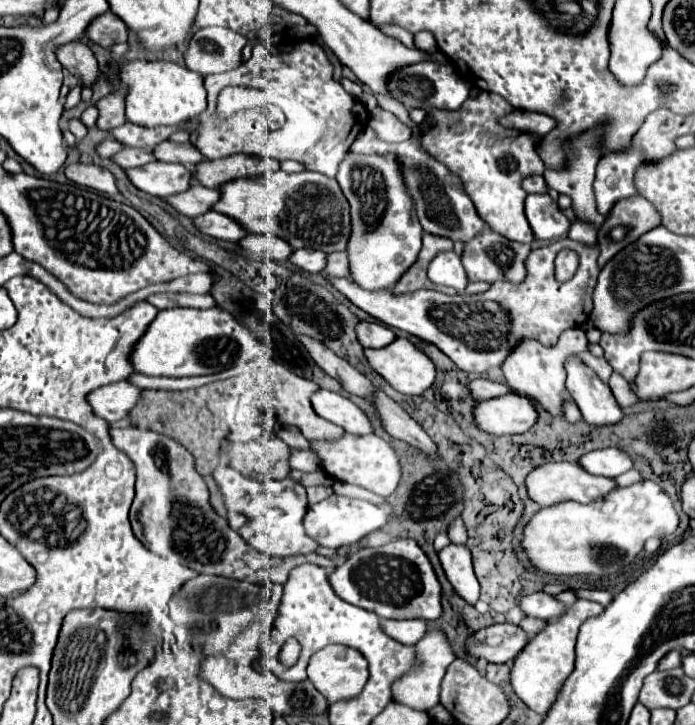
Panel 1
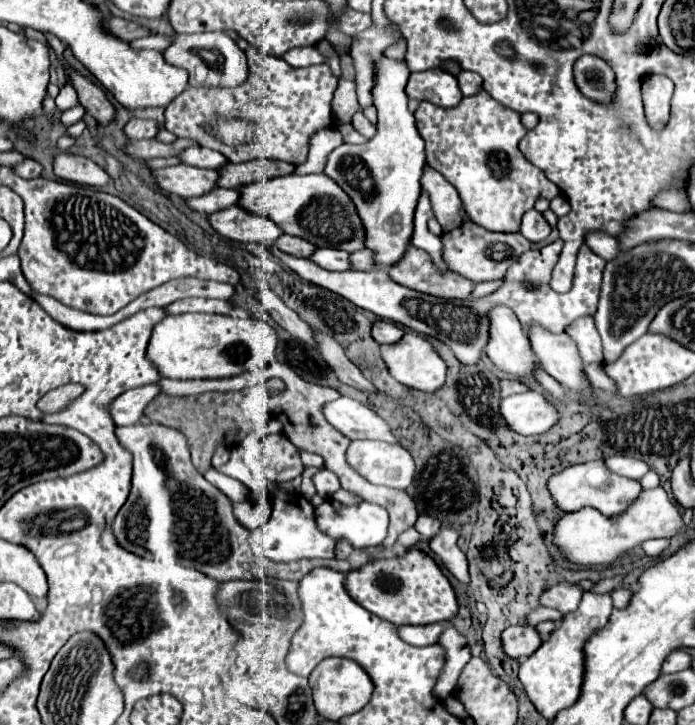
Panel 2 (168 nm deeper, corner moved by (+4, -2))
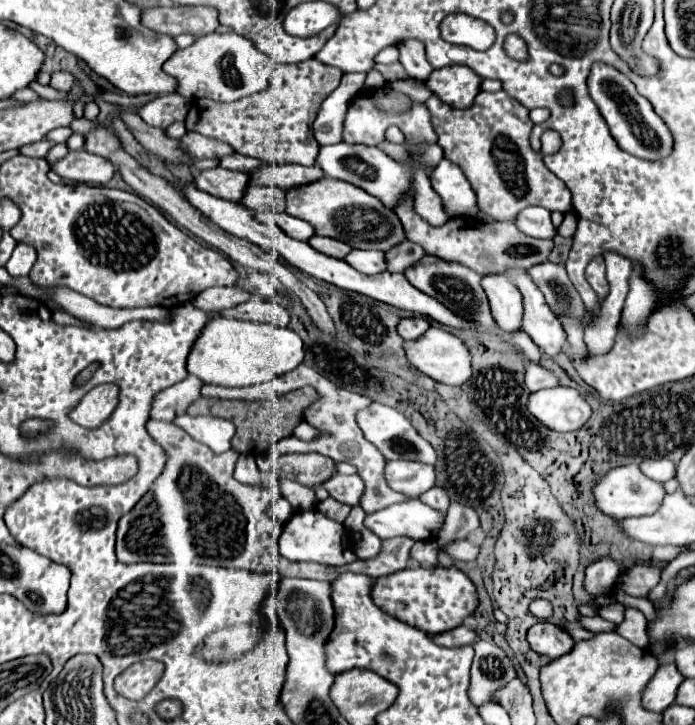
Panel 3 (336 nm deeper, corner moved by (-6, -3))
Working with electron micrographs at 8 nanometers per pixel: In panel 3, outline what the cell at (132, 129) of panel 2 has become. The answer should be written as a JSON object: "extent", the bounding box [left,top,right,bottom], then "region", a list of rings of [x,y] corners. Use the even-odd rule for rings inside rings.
{"extent":[138,93,190,129],"region":[[[170,93],[170,95],[160,95],[158,99],[142,105],[138,109],[138,115],[148,125],[166,129],[170,123],[186,119],[188,109],[190,109],[190,103],[184,97],[180,97],[178,93]]]}

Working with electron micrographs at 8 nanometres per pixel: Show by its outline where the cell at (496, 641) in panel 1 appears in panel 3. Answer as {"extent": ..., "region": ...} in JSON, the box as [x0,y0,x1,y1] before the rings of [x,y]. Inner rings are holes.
{"extent":[528,621,574,659],"region":[[[540,621],[532,629],[528,629],[528,643],[536,653],[548,655],[550,659],[558,659],[570,653],[574,647],[570,633],[548,621]]]}

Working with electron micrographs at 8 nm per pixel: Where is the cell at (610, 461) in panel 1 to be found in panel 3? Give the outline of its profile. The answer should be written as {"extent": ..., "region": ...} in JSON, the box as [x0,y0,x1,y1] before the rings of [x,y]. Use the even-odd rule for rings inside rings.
{"extent":[640,457,676,481],"region":[[[652,457],[652,459],[644,459],[640,463],[640,469],[644,469],[644,475],[648,475],[654,481],[670,481],[676,477],[676,465],[666,459],[666,457]]]}

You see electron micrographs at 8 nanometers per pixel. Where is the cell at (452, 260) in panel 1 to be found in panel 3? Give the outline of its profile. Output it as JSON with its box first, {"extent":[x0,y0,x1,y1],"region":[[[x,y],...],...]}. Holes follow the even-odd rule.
{"extent":[430,159,478,217],"region":[[[442,159],[430,173],[430,181],[434,191],[442,197],[444,211],[449,217],[461,215],[476,216],[478,205],[476,205],[476,195],[464,177],[462,169],[448,161]]]}

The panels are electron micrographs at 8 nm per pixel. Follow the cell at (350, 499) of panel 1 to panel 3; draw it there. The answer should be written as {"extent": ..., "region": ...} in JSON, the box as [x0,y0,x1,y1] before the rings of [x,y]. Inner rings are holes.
{"extent":[364,499,444,541],"region":[[[408,499],[378,513],[366,515],[364,525],[380,539],[410,537],[414,541],[436,539],[444,527],[444,515],[420,499]]]}

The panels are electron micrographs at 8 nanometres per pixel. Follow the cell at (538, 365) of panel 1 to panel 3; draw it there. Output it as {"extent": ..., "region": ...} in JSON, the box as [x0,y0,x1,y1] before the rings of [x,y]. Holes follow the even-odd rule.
{"extent":[482,275,522,331],"region":[[[484,275],[482,287],[488,295],[492,317],[504,331],[522,327],[522,297],[506,275]]]}

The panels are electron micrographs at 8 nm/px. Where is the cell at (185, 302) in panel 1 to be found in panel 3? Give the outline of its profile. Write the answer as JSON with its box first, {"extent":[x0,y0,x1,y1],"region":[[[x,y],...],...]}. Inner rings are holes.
{"extent":[222,297,290,327],"region":[[[254,297],[242,305],[222,311],[222,315],[234,317],[234,319],[244,319],[244,321],[264,321],[264,323],[272,323],[278,327],[288,327],[288,323],[290,323],[290,313],[284,307],[280,307],[278,303],[266,301],[262,297]]]}

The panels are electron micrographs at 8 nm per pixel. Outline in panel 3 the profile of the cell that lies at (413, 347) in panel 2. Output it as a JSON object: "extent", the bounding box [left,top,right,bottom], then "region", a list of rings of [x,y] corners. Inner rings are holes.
{"extent":[404,327,472,385],"region":[[[430,327],[422,337],[414,339],[414,341],[406,341],[404,343],[408,361],[422,371],[424,375],[432,377],[438,383],[446,383],[446,385],[462,385],[470,379],[472,375],[472,355],[468,351],[468,347],[462,343],[462,339],[458,339],[456,335],[440,329],[440,327]]]}

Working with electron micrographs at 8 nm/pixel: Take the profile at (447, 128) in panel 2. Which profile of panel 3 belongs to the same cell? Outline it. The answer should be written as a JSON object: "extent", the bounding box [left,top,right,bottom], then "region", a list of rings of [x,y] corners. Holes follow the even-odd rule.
{"extent":[426,91,572,221],"region":[[[480,91],[468,109],[448,107],[436,95],[432,95],[426,105],[432,113],[432,125],[438,133],[438,145],[444,149],[444,157],[460,165],[484,213],[498,221],[514,221],[516,213],[528,205],[540,205],[560,213],[572,209],[568,187],[546,169],[540,153],[532,151],[528,143],[528,135],[534,127],[528,109],[508,97],[506,91]]]}

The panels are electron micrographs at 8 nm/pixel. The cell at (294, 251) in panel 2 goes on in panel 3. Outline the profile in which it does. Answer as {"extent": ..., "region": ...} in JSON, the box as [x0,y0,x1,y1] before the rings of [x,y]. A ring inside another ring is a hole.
{"extent":[310,235,352,259],"region":[[[316,235],[316,237],[312,237],[310,245],[314,249],[318,249],[320,253],[326,253],[326,255],[332,255],[332,257],[338,257],[338,259],[344,259],[352,251],[352,247],[348,243],[332,239],[332,237],[318,237]]]}

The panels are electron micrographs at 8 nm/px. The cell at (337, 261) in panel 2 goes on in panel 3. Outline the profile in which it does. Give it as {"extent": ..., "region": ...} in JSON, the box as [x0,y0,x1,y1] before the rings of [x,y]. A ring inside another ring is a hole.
{"extent":[344,251,386,273],"region":[[[352,251],[344,261],[362,273],[382,273],[386,271],[386,259],[382,251]]]}

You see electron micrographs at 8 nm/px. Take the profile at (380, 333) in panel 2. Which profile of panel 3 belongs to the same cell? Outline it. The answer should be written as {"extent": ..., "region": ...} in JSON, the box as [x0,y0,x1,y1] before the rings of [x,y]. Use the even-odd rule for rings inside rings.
{"extent":[398,317,430,339],"region":[[[408,317],[408,319],[402,319],[400,325],[398,325],[398,333],[402,339],[418,339],[420,335],[424,335],[428,331],[430,323],[428,319],[424,317]]]}

